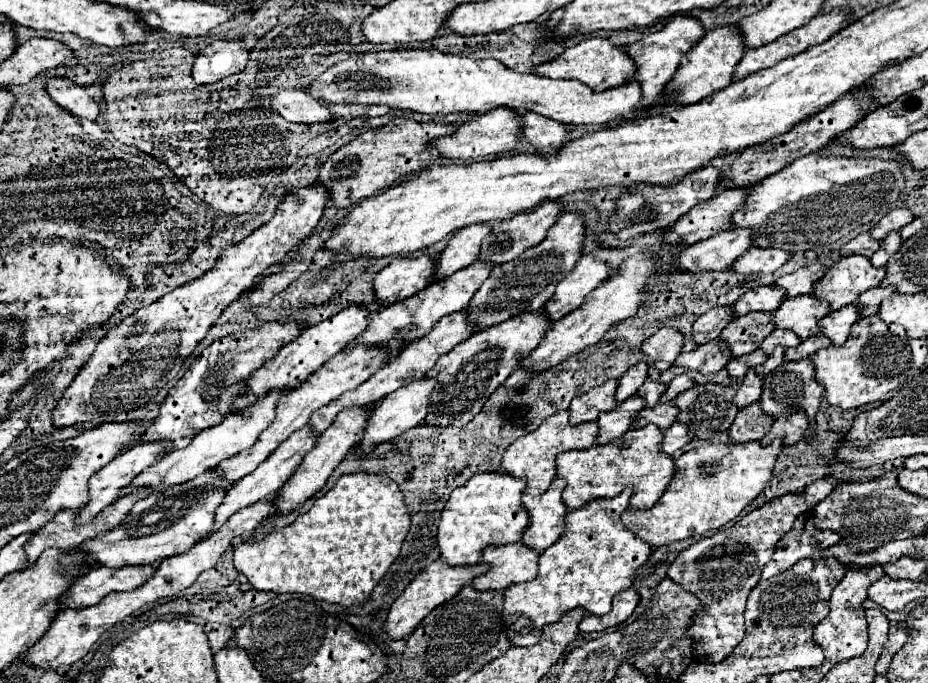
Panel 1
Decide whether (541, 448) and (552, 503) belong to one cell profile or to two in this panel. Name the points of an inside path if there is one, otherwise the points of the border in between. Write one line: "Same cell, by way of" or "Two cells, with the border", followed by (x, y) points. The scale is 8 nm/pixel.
Two cells, with the border (524, 494), (542, 495), (556, 477)

